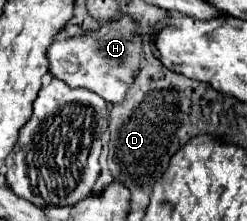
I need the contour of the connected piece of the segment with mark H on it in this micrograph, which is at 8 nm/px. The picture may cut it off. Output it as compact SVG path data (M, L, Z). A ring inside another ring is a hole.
M120 17L118 21L104 23L98 31L78 35L72 39L56 37L48 49L48 71L52 77L62 79L68 87L82 87L94 91L108 103L120 103L126 97L128 87L142 63L142 45L134 31L138 25L130 17Z

